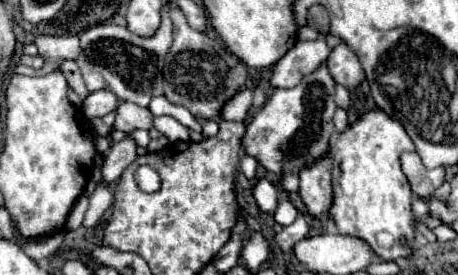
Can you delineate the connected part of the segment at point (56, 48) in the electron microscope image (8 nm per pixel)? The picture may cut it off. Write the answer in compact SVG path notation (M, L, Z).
M37 35L35 45L37 45L39 53L45 57L45 65L43 65L43 69L37 71L37 75L45 75L45 73L59 69L59 63L63 59L75 59L81 51L77 35L67 35L67 37Z

